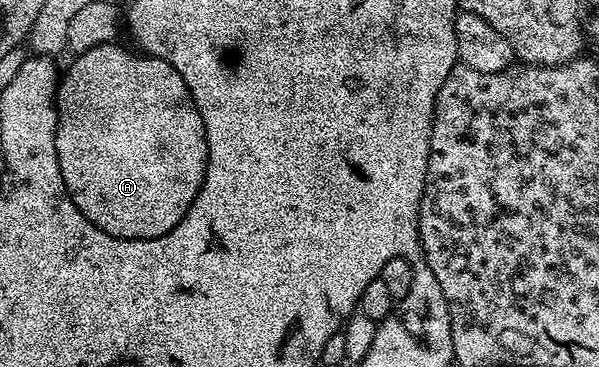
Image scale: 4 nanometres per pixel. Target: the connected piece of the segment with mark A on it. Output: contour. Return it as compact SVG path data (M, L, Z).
M112 42L76 55L56 92L58 165L75 206L102 232L119 240L152 240L168 233L198 199L207 175L204 120L185 80L163 59L135 56Z

